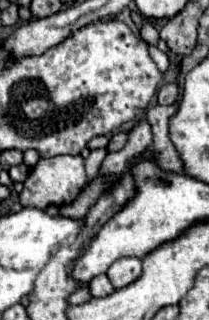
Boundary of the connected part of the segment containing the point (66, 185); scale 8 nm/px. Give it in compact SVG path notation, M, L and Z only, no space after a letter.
M58 155L58 157L50 157L50 159L40 157L40 161L32 167L28 179L24 181L20 201L24 207L36 207L36 209L72 203L80 195L84 185L86 185L86 173L84 173L82 155Z

